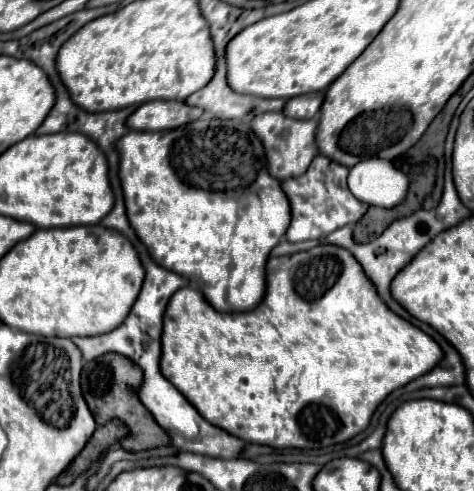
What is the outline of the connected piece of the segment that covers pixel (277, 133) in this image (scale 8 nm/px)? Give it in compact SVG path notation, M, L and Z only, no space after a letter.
M274 111L256 115L252 119L250 127L264 145L270 175L274 175L276 179L282 181L288 177L302 175L308 169L310 161L318 155L316 143L314 143L316 125L318 125L318 119L288 119L284 113L274 113Z

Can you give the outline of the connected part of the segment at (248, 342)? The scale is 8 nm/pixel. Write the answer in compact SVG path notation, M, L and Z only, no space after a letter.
M316 245L308 251L300 251L294 255L284 255L284 257L274 257L268 261L266 267L266 297L262 303L246 313L220 313L216 311L204 295L194 289L194 287L182 287L178 289L166 309L164 315L164 333L162 333L162 371L168 381L172 381L178 391L198 409L198 413L210 421L212 425L226 429L230 435L246 441L246 443L260 443L260 445L270 445L276 449L284 447L296 447L296 449L318 449L318 447L328 447L336 443L344 443L352 439L354 435L362 433L368 425L370 419L376 411L376 407L398 387L404 387L406 383L426 375L432 371L434 365L442 361L442 349L440 345L422 329L412 325L410 321L398 317L392 313L386 303L380 299L374 283L366 277L362 271L362 265L352 257L350 251L338 247L338 245Z

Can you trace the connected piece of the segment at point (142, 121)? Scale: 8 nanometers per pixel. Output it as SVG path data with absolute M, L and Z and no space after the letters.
M150 101L140 105L126 121L132 131L166 131L192 123L202 117L200 107L190 107L184 101Z

